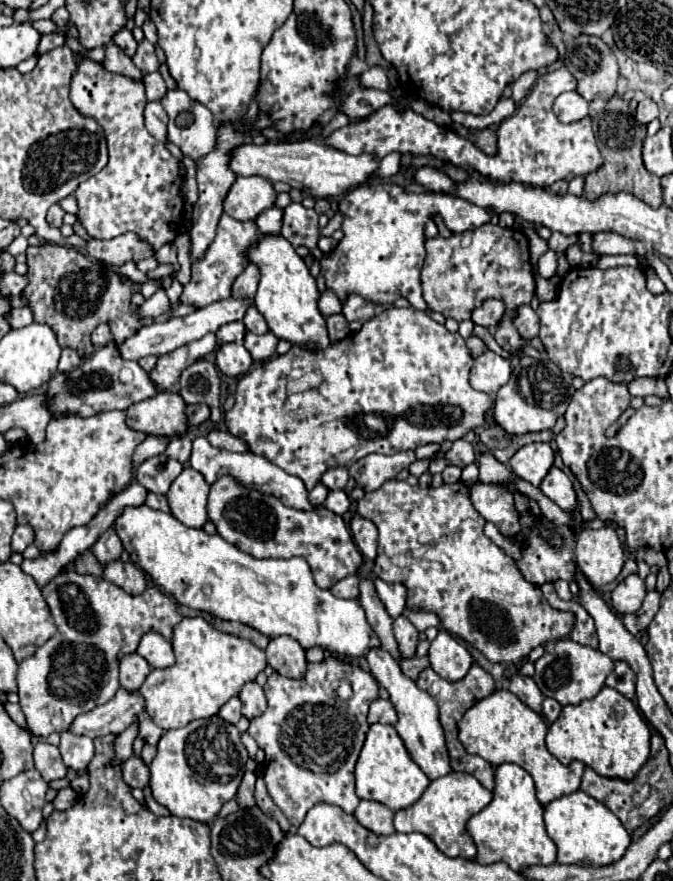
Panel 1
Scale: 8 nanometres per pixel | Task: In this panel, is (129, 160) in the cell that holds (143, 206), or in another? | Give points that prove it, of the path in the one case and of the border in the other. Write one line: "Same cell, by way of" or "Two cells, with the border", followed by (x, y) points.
Same cell, by way of (136, 206), (121, 187)

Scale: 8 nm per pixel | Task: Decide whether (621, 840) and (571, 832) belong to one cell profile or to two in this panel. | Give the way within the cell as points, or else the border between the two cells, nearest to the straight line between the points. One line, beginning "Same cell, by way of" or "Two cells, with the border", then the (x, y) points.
Same cell, by way of (605, 829)

